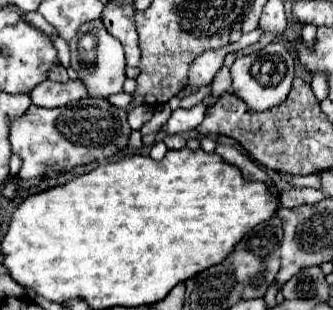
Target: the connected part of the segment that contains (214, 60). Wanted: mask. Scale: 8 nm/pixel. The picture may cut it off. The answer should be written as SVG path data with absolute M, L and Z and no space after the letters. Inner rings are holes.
M223 46L219 50L205 52L199 58L195 58L195 62L191 64L191 70L189 70L191 92L197 92L203 84L207 84L207 82L213 80L213 76L217 74L217 70L223 66L225 54L229 54L227 52L227 46Z

